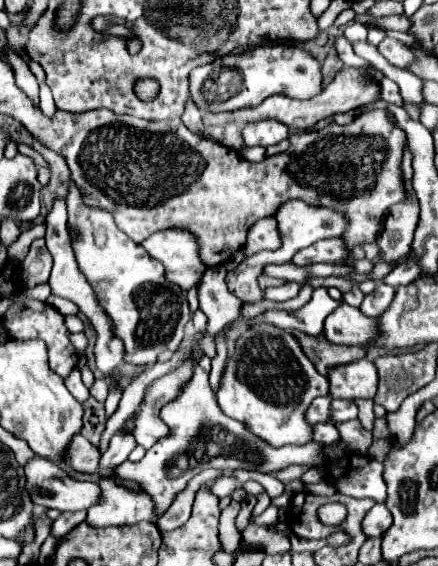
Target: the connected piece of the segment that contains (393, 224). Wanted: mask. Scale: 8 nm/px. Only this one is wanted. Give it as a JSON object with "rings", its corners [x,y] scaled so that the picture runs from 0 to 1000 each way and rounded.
{"rings":[[[932,261],[922,265],[918,304],[922,304],[922,322],[932,336],[932,353],[890,367],[877,403],[858,420],[868,459],[886,466],[904,466],[913,456],[932,449],[932,438],[954,396],[954,353],[936,322],[941,318],[941,272],[932,269]]]}

